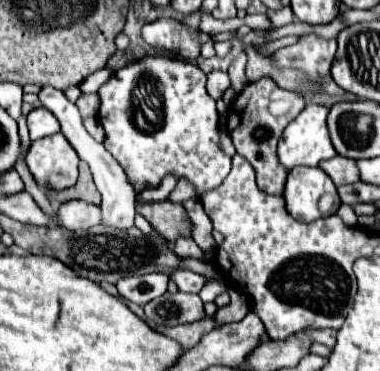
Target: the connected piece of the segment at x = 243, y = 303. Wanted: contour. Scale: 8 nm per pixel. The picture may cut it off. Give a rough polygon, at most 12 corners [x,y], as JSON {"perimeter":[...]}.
{"perimeter":[[232,290],[228,306],[218,308],[216,324],[238,322],[248,314],[248,298]]}

